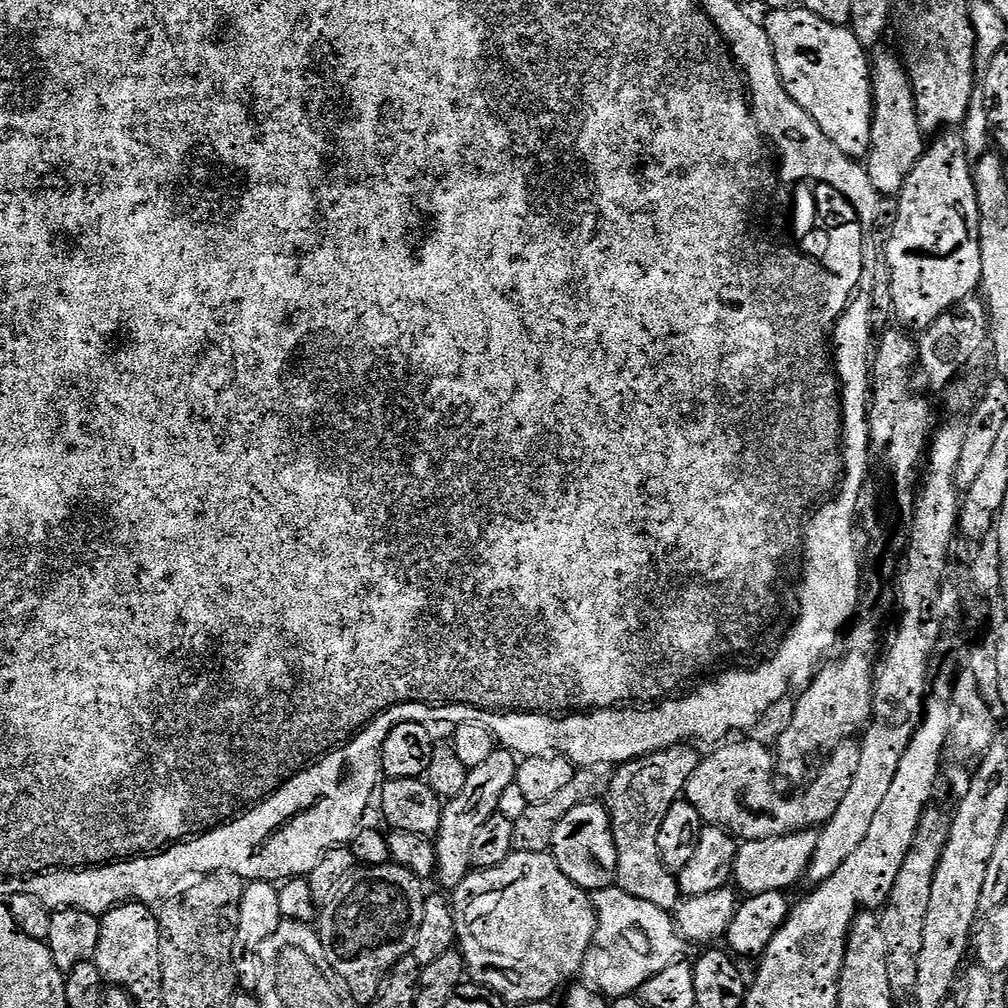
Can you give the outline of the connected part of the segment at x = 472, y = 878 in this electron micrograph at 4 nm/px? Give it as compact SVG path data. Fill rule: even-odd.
M516 850L498 866L473 870L454 889L450 899L456 923L456 943L471 983L497 992L509 1005L551 1001L552 995L560 987L563 989L575 972L577 975L583 969L586 950L590 948L596 929L596 907L592 905L589 893L562 874L551 851Z

